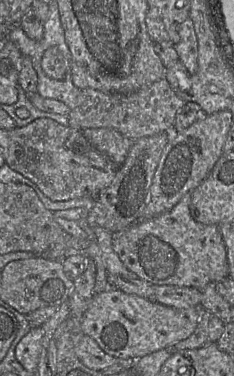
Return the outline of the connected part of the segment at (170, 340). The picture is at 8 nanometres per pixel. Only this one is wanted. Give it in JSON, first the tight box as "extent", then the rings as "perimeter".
{"extent":[81,288,201,360],"perimeter":[[[109,288],[93,296],[83,316],[81,328],[107,354],[121,359],[138,360],[189,338],[199,324],[201,309],[177,309],[155,300],[127,294],[117,288]]]}

